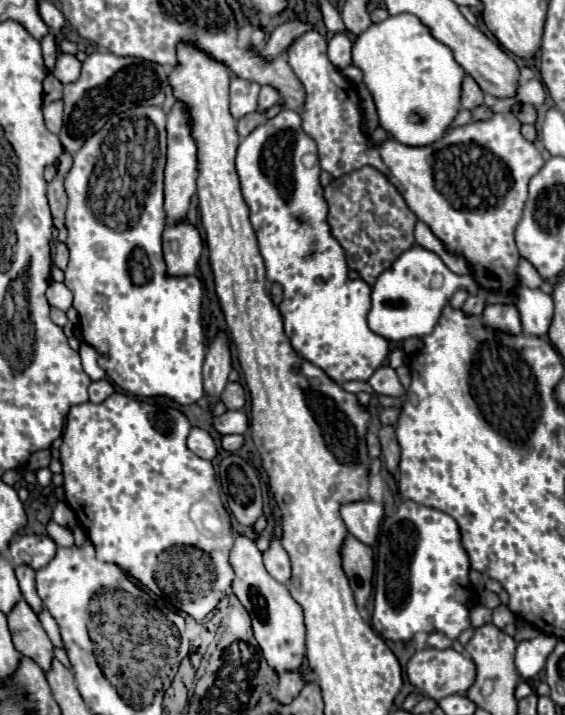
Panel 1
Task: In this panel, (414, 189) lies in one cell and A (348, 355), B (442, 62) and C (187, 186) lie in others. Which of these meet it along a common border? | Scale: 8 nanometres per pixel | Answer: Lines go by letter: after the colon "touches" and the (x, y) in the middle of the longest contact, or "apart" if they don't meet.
A: touches (307, 133)
B: touches (419, 145)
C: apart

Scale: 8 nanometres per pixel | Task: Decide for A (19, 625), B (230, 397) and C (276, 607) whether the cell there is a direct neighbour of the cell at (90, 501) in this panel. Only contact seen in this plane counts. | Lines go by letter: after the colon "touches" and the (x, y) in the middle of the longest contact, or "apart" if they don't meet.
A: apart
B: apart
C: touches (229, 562)

